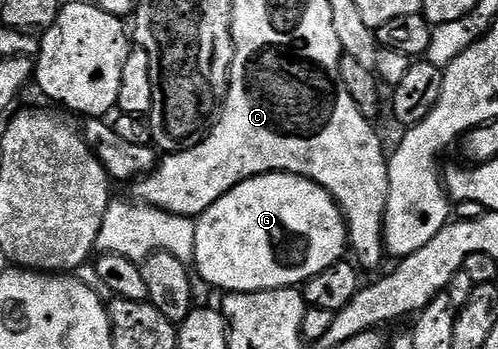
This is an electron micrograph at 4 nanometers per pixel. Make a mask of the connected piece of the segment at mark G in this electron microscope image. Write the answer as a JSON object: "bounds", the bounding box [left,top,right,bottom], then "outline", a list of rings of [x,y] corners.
{"bounds":[192,173,347,294],"outline":[[[265,173],[232,187],[232,191],[228,191],[228,195],[216,199],[216,203],[212,203],[212,207],[208,207],[208,211],[204,211],[201,217],[197,218],[196,251],[194,252],[192,265],[196,273],[196,268],[198,268],[199,275],[211,285],[211,287],[209,286],[211,290],[222,289],[223,294],[255,293],[256,291],[268,291],[269,289],[301,287],[306,284],[308,279],[312,279],[312,275],[320,275],[320,271],[324,271],[324,267],[332,267],[337,261],[343,260],[345,253],[342,252],[347,252],[347,249],[346,219],[342,215],[342,210],[338,208],[337,201],[334,200],[333,195],[327,189],[320,187],[316,182],[310,181],[306,177],[298,177],[295,173]]]}

